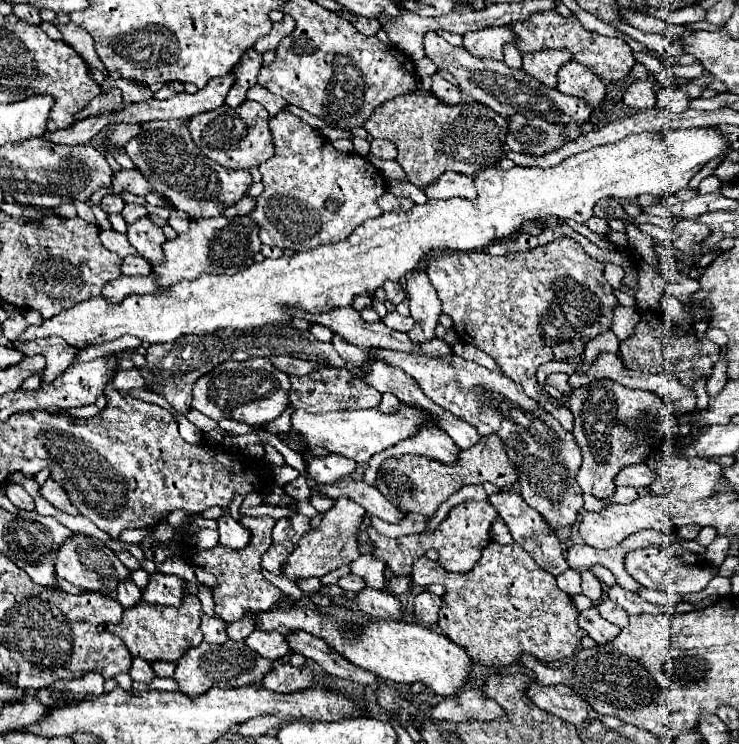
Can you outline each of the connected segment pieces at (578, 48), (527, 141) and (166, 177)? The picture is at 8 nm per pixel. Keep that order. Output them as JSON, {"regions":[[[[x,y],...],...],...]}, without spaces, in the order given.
{"regions":[[[[537,11],[531,15],[531,19],[525,19],[523,23],[511,23],[509,27],[515,31],[515,49],[521,55],[545,49],[567,49],[573,55],[573,61],[591,69],[605,83],[623,81],[635,65],[633,49],[621,37],[603,37],[595,31],[587,31],[575,13],[571,17],[563,17],[557,11]]],[[[513,115],[509,119],[507,145],[511,151],[545,155],[559,149],[567,139],[563,137],[563,125],[553,125],[541,117],[527,119],[523,115]]],[[[147,121],[143,131],[125,145],[125,151],[153,189],[173,207],[185,211],[191,219],[221,215],[249,191],[253,177],[247,169],[225,169],[209,161],[201,151],[193,151],[191,145],[185,121]]]]}

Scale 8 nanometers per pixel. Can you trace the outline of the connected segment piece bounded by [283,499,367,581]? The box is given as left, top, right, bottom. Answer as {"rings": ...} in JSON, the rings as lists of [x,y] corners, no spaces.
{"rings":[[[337,499],[333,507],[323,515],[321,525],[317,531],[307,531],[297,549],[289,555],[283,573],[291,581],[299,581],[305,577],[323,577],[325,573],[347,565],[359,557],[359,543],[357,543],[357,531],[365,519],[363,507],[359,503],[351,503],[351,499]]]}

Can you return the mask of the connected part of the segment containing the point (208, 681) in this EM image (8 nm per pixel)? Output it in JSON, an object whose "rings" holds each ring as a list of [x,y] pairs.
{"rings":[[[227,641],[223,645],[201,643],[191,647],[179,661],[175,669],[175,681],[181,685],[181,693],[197,697],[211,687],[245,687],[259,685],[261,679],[273,669],[271,659],[263,659],[259,653],[251,651],[243,641]]]}

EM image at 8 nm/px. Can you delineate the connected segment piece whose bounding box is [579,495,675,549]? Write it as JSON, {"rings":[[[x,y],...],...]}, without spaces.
{"rings":[[[647,495],[647,497],[637,497],[633,503],[627,503],[627,505],[615,503],[615,505],[601,509],[599,513],[585,513],[579,523],[579,533],[587,545],[607,549],[607,547],[619,545],[625,537],[629,537],[631,533],[637,533],[639,529],[655,529],[655,531],[669,535],[669,533],[673,533],[674,527],[673,522],[665,515],[665,511],[655,507],[653,495]]]}

